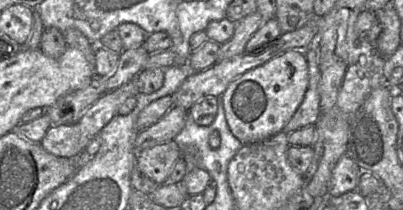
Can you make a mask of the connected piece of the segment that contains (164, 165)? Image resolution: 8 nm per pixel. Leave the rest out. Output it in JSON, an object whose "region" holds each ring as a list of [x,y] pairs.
{"region":[[[172,140],[139,152],[136,155],[136,166],[159,186],[169,182],[170,174],[179,159],[180,148]]]}

